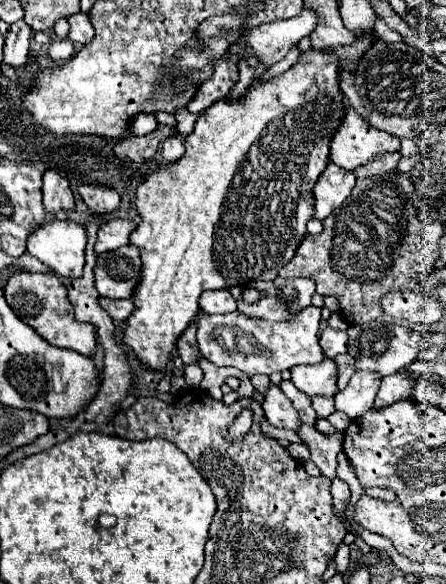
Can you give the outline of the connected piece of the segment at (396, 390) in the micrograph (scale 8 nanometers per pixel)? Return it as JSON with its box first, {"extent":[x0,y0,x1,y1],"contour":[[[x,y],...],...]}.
{"extent":[374,373,414,407],"contour":[[[402,373],[384,377],[380,383],[380,389],[378,389],[374,407],[386,407],[386,405],[392,405],[400,399],[408,399],[412,387],[414,387],[414,379],[408,379]]]}

